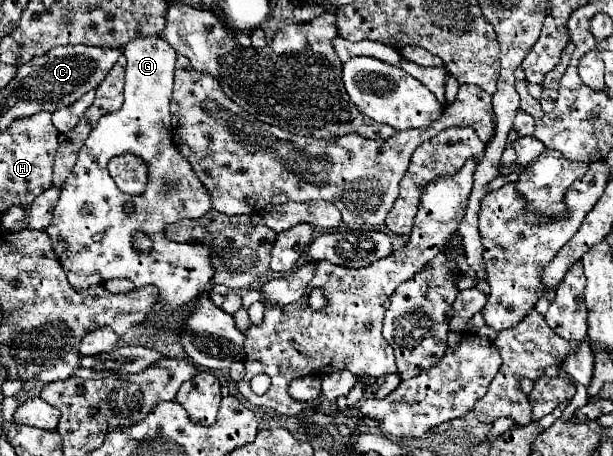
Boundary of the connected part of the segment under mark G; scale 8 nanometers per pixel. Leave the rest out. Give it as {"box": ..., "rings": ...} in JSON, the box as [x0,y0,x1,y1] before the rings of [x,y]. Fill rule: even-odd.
{"box":[45,36,213,336],"rings":[[[143,36],[139,40],[131,40],[123,48],[123,56],[127,58],[127,68],[125,68],[125,102],[121,110],[111,112],[101,116],[97,126],[91,130],[89,138],[85,140],[79,158],[73,166],[71,176],[61,184],[61,194],[59,202],[53,208],[53,220],[45,228],[53,252],[61,266],[67,272],[75,274],[99,274],[103,280],[111,278],[127,278],[135,286],[157,286],[159,288],[159,312],[147,318],[145,324],[135,326],[133,332],[137,336],[143,336],[147,332],[159,334],[159,328],[155,326],[159,320],[169,318],[173,310],[177,310],[183,304],[189,304],[197,298],[197,294],[205,288],[205,284],[211,282],[213,278],[213,264],[209,260],[211,256],[211,246],[205,242],[173,242],[165,238],[163,230],[169,222],[177,222],[179,218],[199,218],[205,216],[211,210],[211,196],[205,192],[205,186],[197,180],[197,174],[193,172],[191,164],[179,154],[179,150],[171,142],[171,114],[169,114],[169,100],[173,92],[173,70],[175,70],[175,52],[173,48],[159,36]],[[125,152],[131,152],[133,156],[139,156],[147,164],[149,172],[149,182],[143,194],[139,196],[129,196],[121,190],[117,190],[113,178],[107,172],[107,162],[109,156],[121,156]],[[125,202],[135,204],[133,214],[123,214],[121,206]],[[141,230],[153,240],[153,250],[149,254],[139,254],[131,248],[131,236]],[[97,232],[103,232],[101,242],[93,242],[93,236]]]}

